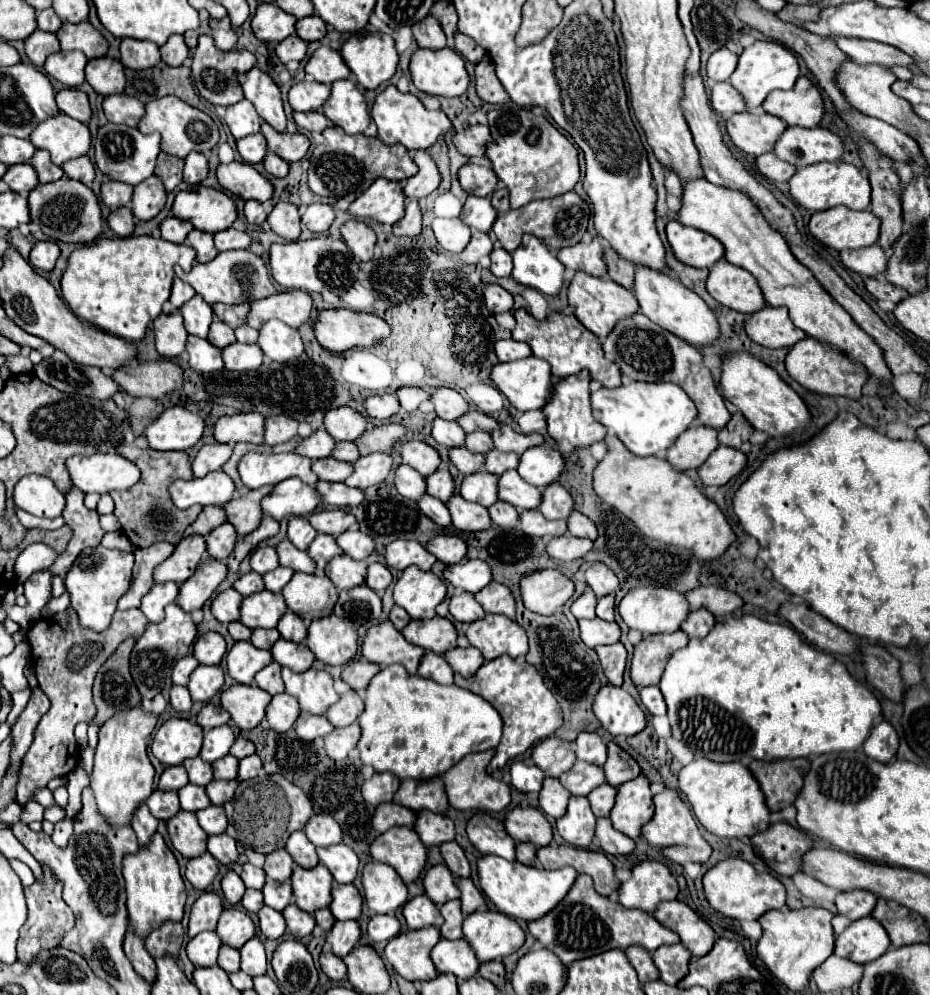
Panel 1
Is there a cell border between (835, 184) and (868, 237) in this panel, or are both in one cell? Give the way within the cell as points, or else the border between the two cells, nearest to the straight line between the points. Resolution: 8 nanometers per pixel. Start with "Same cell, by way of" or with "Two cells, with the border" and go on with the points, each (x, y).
Two cells, with the border (811, 214), (829, 210), (829, 208), (840, 205), (856, 211), (870, 209)

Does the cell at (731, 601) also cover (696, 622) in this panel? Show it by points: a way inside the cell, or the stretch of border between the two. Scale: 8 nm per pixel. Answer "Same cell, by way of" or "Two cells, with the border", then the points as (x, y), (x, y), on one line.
Two cells, with the border (690, 611), (700, 610), (701, 608), (704, 608), (709, 610), (709, 612), (711, 612), (713, 616), (716, 616), (717, 620)

